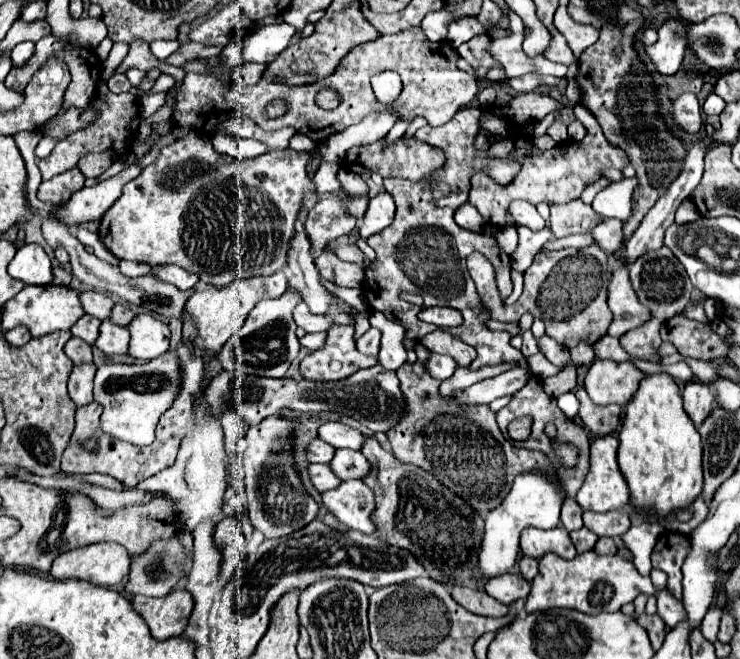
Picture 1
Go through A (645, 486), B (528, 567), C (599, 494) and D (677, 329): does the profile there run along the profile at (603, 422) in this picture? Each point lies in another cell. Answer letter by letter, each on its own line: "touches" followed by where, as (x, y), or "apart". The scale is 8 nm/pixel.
A: touches (621, 420)
B: apart
C: touches (603, 435)
D: apart

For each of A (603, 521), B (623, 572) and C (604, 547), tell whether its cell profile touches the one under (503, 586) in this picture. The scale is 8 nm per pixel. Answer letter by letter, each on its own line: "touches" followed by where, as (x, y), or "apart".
A: apart
B: touches (529, 591)
C: apart

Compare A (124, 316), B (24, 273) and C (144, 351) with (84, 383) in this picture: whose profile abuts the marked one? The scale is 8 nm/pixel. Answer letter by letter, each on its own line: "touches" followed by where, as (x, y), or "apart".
A: apart
B: apart
C: apart

